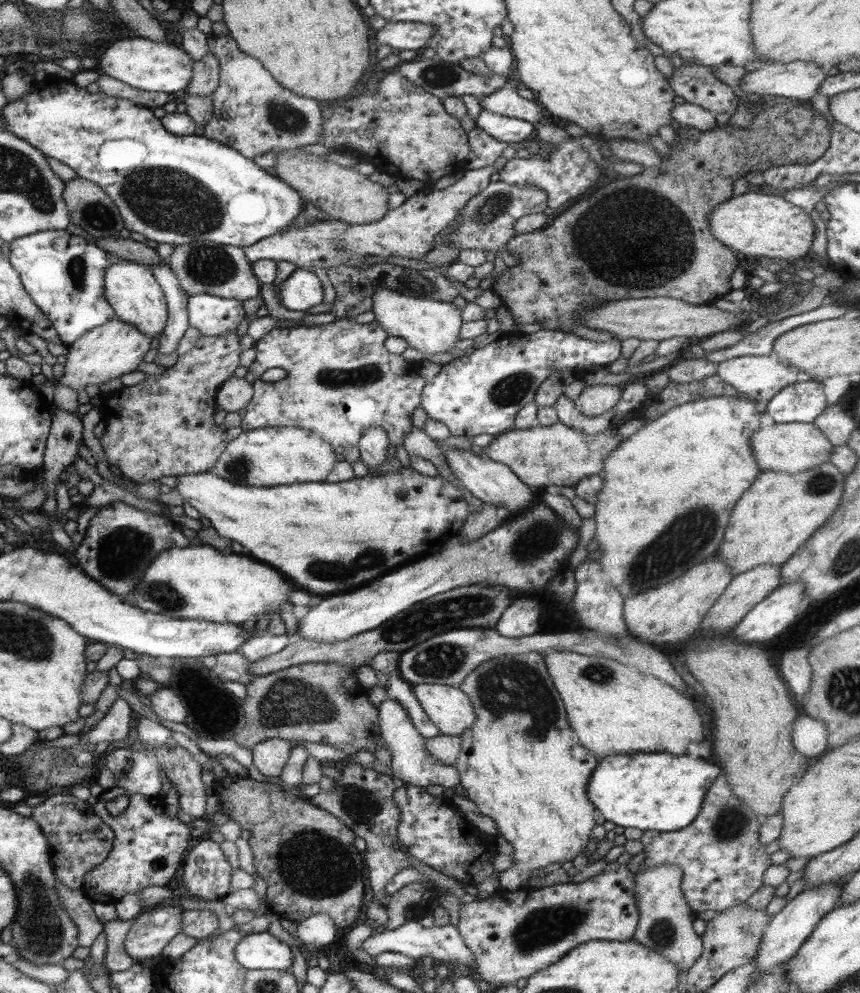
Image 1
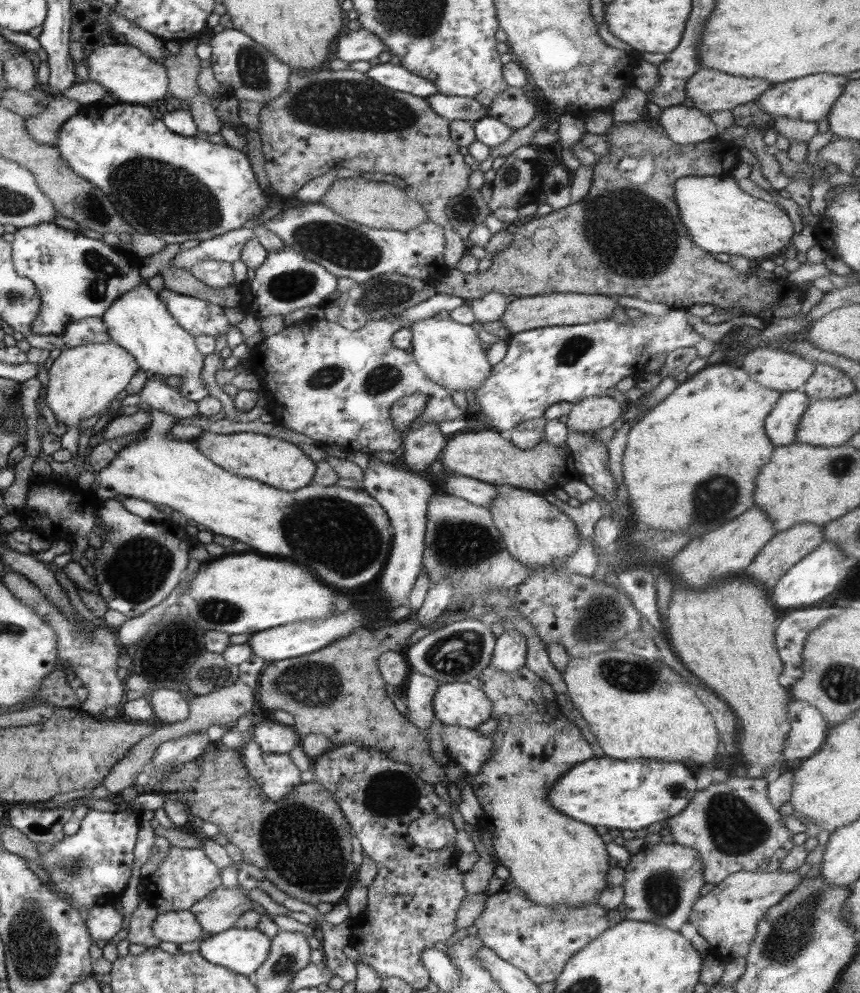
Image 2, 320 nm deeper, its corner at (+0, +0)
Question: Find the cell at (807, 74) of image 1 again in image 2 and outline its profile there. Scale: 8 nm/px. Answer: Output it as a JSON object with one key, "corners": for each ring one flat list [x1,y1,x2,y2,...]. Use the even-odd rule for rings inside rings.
{"corners":[[700,69,686,81,688,100,704,114,729,110,756,102,774,82,765,78,742,78,714,69]]}

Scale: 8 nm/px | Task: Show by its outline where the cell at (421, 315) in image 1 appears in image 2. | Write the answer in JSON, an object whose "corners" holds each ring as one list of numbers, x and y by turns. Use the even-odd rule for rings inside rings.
{"corners":[[424,318,410,327,413,334,412,356,426,376,448,392,478,390,494,366,486,359,486,350,471,325,454,322,453,319]]}

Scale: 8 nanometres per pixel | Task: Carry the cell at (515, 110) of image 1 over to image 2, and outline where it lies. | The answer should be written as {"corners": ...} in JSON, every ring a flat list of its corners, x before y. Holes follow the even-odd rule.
{"corners":[[436,93,425,99,430,104,434,113,449,121,462,120,476,122,488,116,489,108,484,107,474,98,462,96,447,96]]}

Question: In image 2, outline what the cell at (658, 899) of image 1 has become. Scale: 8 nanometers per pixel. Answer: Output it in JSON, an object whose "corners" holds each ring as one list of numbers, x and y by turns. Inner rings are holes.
{"corners":[[645,843,638,852,631,854,624,870,625,879,621,884,625,892,624,919,650,922,680,932,682,925,688,922,694,902,700,895,700,888,705,885,699,852,678,843]]}

